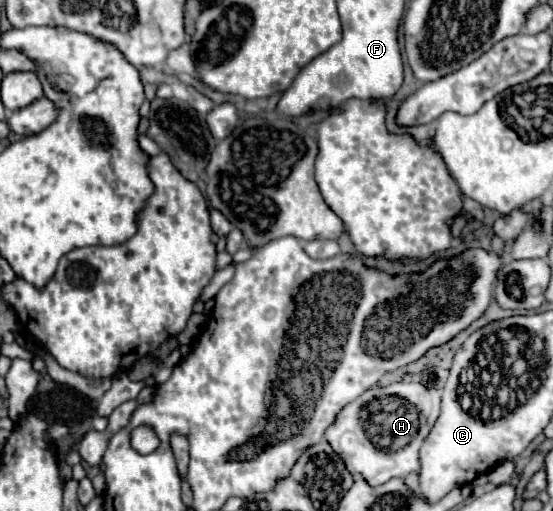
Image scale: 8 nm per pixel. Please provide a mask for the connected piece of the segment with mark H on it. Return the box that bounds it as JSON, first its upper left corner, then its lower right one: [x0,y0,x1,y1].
[324,382,440,486]

